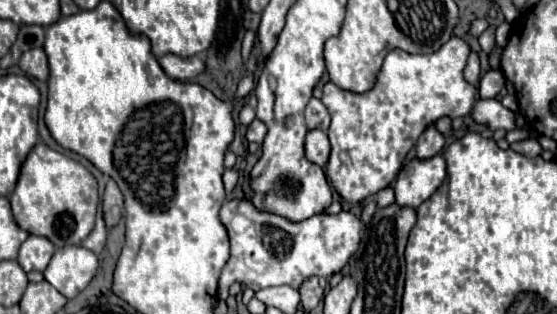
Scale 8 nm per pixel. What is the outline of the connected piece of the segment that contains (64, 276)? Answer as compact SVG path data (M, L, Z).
M84 246L58 248L44 270L44 278L66 298L76 298L96 276L98 258Z

